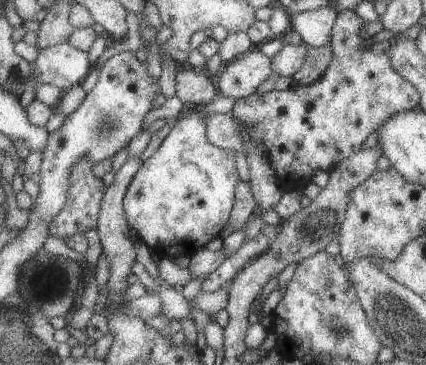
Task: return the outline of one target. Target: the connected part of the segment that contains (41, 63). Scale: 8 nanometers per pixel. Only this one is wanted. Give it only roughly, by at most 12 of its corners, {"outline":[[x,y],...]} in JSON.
{"outline":[[69,42],[44,50],[21,101],[39,83],[66,93],[94,68]]}

